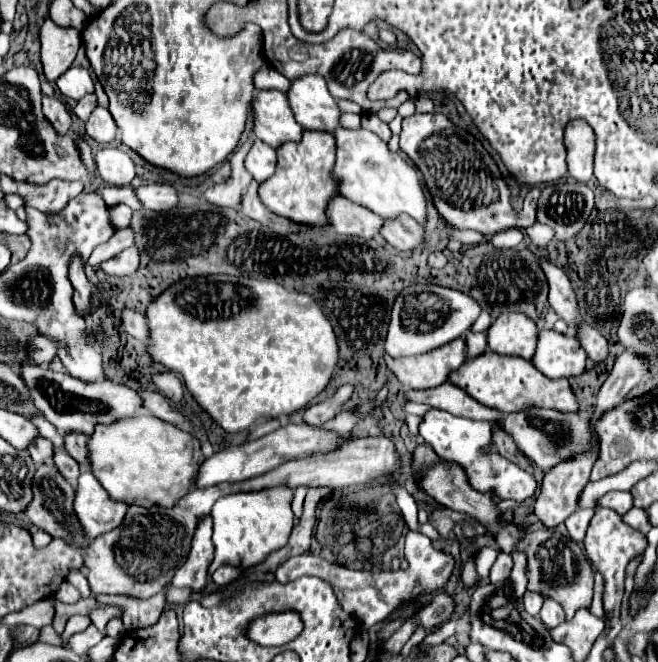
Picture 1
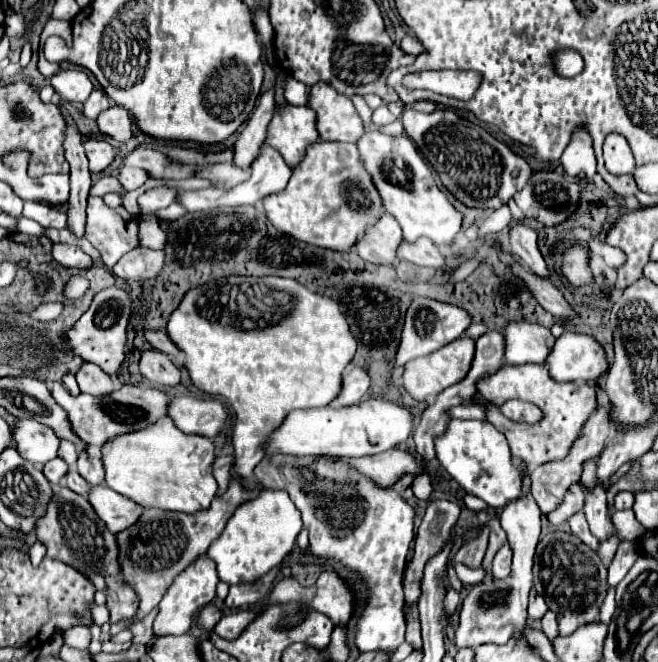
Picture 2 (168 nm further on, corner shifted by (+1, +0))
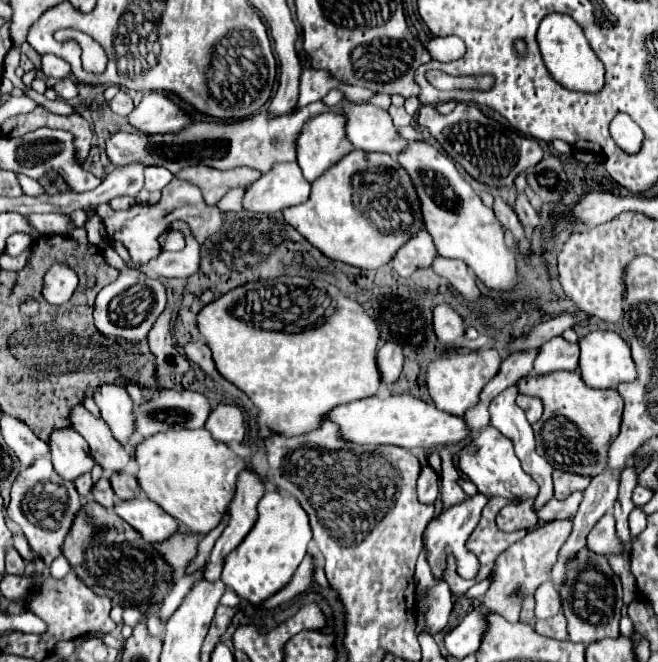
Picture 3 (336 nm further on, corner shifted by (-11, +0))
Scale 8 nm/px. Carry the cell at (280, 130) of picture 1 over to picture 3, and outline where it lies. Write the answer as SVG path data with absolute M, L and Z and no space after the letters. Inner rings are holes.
M324 112L324 116L308 120L304 132L300 132L300 140L296 140L298 164L308 182L316 180L350 150L352 144L346 140L344 116L334 112Z

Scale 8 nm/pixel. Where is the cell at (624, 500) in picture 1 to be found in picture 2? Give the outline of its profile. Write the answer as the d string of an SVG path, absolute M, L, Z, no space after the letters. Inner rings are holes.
M618 492L616 498L614 498L614 506L616 506L616 510L632 508L632 504L634 504L634 494L632 494L632 492Z

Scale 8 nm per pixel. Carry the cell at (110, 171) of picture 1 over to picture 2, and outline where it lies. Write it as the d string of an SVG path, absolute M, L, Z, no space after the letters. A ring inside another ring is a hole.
M122 166L120 174L118 174L118 180L120 180L120 184L124 184L126 190L140 188L148 178L150 176L148 176L146 170L142 170L142 168L128 168L128 166Z

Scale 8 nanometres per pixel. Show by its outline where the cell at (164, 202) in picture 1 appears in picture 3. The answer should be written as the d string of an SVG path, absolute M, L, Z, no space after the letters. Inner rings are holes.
M278 162L246 188L242 208L252 212L276 212L306 202L310 184L296 162Z

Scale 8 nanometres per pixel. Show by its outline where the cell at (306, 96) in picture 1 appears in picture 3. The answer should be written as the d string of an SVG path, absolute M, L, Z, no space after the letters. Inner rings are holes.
M342 100L340 106L344 108L346 136L354 148L396 156L408 144L408 140L398 136L386 110L368 102L354 104L350 100Z

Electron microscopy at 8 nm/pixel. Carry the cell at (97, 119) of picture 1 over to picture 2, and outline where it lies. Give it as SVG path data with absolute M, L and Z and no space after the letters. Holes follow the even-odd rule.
M112 106L108 108L108 112L102 112L96 122L104 134L110 134L118 142L130 140L134 132L134 124L136 124L132 114L120 106Z

